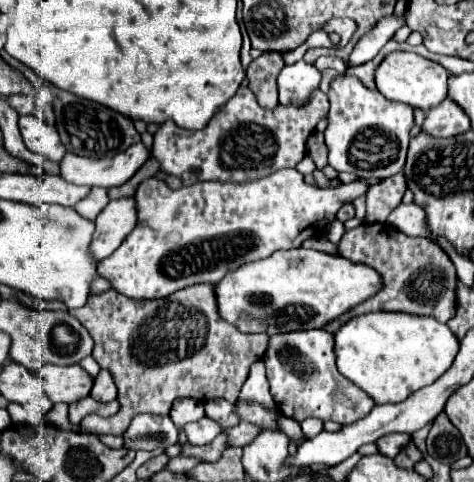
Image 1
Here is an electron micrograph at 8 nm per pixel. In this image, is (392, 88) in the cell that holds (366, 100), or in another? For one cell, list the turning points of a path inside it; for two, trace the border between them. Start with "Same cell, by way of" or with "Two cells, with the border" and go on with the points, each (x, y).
Two cells, with the border (376, 90), (379, 90), (379, 93), (382, 93), (387, 99), (390, 99), (391, 101), (398, 101), (410, 105), (412, 108), (414, 108)

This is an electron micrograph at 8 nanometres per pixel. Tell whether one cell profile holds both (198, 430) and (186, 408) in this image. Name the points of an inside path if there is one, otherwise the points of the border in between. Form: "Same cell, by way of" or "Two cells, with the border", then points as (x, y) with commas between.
Two cells, with the border (183, 430), (183, 427), (185, 427), (185, 425), (188, 425), (193, 421), (198, 421), (199, 419), (202, 419), (205, 416)

